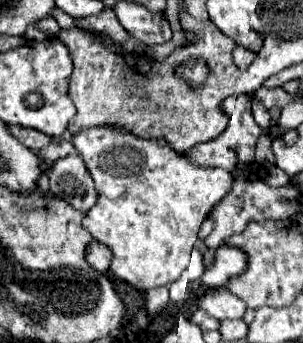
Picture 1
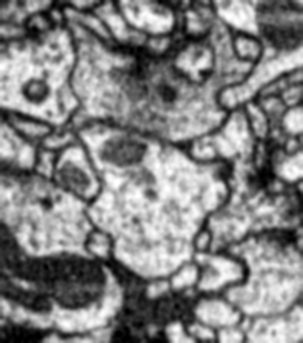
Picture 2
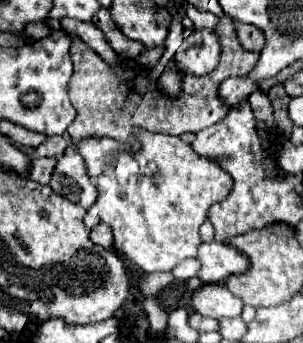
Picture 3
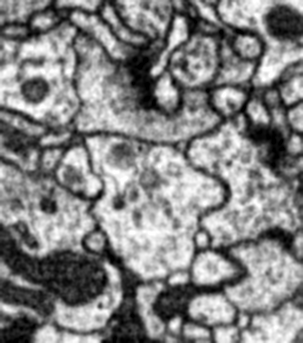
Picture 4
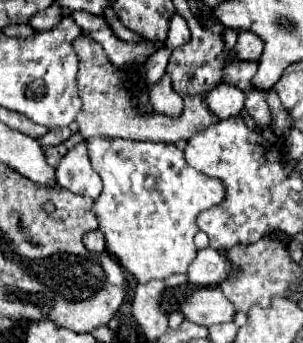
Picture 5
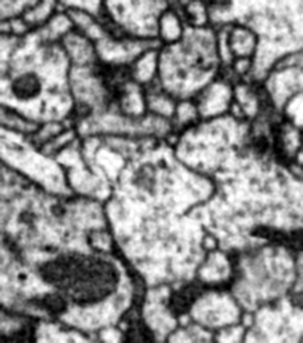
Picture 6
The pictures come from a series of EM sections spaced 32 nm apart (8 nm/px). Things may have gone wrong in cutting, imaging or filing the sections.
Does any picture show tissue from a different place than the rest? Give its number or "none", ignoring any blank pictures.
none

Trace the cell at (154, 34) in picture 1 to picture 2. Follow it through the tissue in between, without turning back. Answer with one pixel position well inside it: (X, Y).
(139, 9)

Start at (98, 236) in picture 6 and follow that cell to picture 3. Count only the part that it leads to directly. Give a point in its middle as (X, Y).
(102, 235)

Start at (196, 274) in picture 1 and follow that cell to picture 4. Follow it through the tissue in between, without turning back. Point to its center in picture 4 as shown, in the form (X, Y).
(178, 280)

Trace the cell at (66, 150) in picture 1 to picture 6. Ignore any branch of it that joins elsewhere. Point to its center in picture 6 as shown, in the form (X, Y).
(49, 132)

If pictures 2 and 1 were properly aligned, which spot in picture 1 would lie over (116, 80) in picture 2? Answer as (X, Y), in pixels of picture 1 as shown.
(114, 90)

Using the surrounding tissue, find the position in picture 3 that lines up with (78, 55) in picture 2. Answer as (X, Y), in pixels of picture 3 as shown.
(74, 64)

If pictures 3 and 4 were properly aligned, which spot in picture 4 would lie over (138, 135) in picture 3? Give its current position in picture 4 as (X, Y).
(134, 144)

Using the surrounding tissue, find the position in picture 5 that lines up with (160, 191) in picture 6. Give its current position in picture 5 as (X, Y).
(169, 194)

